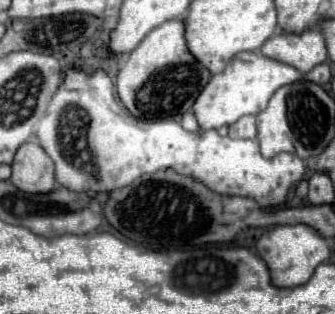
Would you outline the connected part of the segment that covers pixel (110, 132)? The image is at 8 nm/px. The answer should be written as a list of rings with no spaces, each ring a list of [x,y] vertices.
[[[70,68],[66,72],[66,80],[58,86],[46,116],[40,120],[36,128],[36,136],[46,150],[46,154],[56,164],[56,176],[58,184],[74,190],[74,192],[112,192],[124,186],[130,186],[136,178],[144,174],[152,174],[164,168],[172,168],[178,174],[190,176],[204,186],[208,186],[212,192],[222,196],[240,196],[240,198],[252,198],[260,206],[280,206],[290,188],[298,184],[306,172],[304,160],[296,154],[276,154],[274,158],[262,158],[260,146],[256,140],[234,140],[228,136],[218,136],[216,130],[200,130],[200,132],[186,132],[176,120],[162,118],[162,120],[140,120],[134,118],[126,106],[116,98],[114,84],[104,72],[78,72]]]

